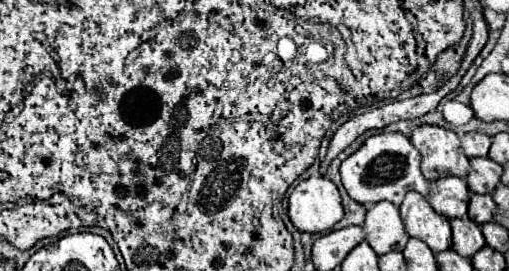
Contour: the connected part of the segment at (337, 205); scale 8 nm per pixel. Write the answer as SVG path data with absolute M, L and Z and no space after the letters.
M311 175L301 181L289 197L289 219L299 231L323 233L343 219L343 203L337 185L323 177Z

